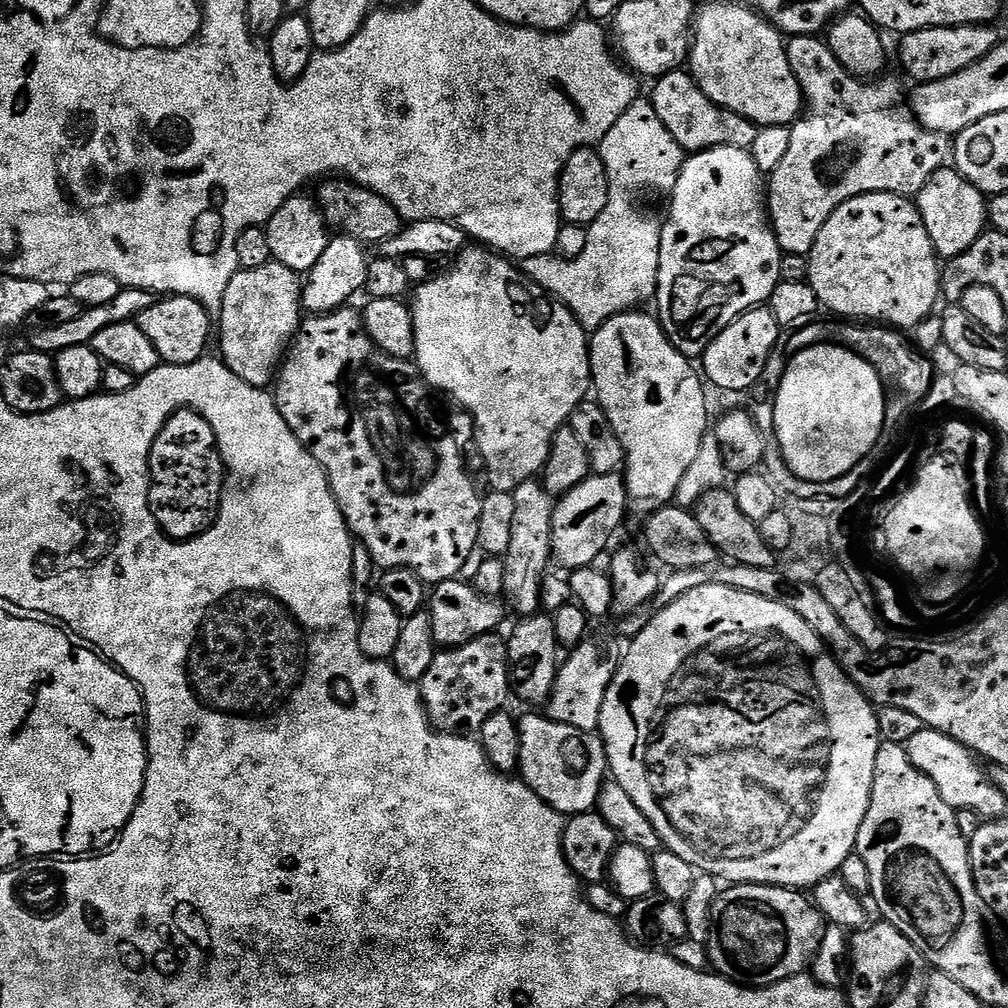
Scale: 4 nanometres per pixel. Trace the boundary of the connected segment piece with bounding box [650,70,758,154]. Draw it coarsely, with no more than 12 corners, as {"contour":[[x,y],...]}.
{"contour":[[687,71],[650,102],[685,153],[751,149],[757,125],[718,106]]}

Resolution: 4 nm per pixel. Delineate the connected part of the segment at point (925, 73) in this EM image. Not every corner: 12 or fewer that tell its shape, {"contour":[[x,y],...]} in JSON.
{"contour":[[995,27],[907,33],[900,64],[916,82],[941,80],[998,43]]}

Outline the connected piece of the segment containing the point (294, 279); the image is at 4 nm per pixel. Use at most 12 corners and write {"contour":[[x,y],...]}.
{"contour":[[241,268],[218,313],[219,359],[267,389],[296,338],[302,280]]}

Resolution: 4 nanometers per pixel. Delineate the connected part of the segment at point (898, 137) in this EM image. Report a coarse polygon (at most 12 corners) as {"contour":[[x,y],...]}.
{"contour":[[791,37],[806,107],[767,177],[781,253],[842,202],[916,197],[950,140],[898,81]]}

